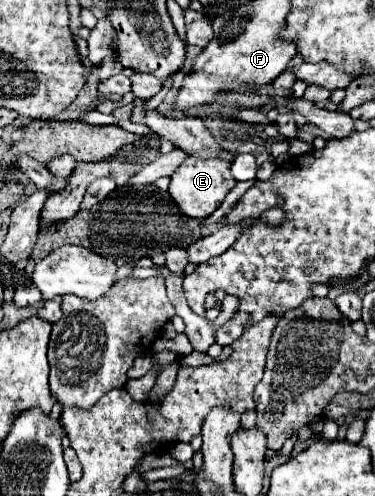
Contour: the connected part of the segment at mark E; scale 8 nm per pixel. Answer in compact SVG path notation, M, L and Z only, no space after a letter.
M187 156L185 158L185 162L171 176L171 184L169 184L169 194L177 202L177 206L181 208L181 212L185 216L203 220L203 218L211 216L221 206L221 202L225 200L225 196L237 184L237 180L231 176L229 166L231 166L231 162L225 160L225 158L221 158L221 156L215 156L215 158Z

